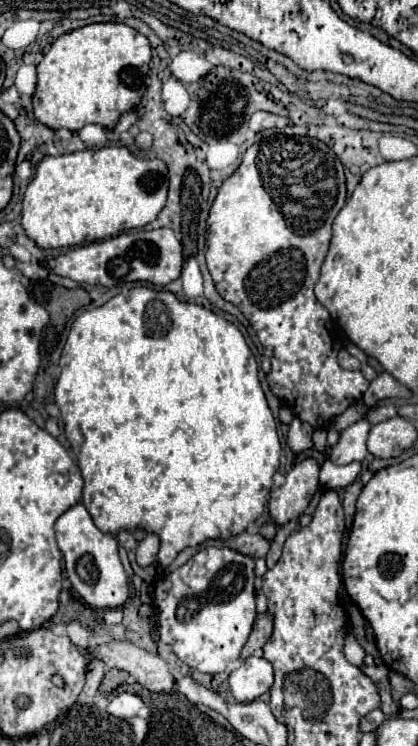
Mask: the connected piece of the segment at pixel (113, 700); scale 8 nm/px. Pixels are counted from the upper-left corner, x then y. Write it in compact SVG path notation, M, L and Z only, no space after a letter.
M124 691L124 693L118 693L114 697L110 697L108 701L108 707L104 709L108 715L114 715L118 719L132 719L138 715L138 709L142 707L142 699L130 691Z

